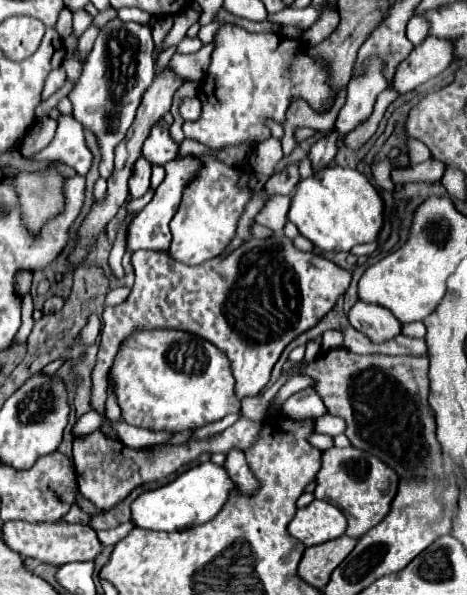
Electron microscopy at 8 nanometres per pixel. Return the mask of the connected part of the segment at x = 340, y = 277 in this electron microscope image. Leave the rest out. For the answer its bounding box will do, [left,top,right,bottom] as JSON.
[90,233,352,413]

